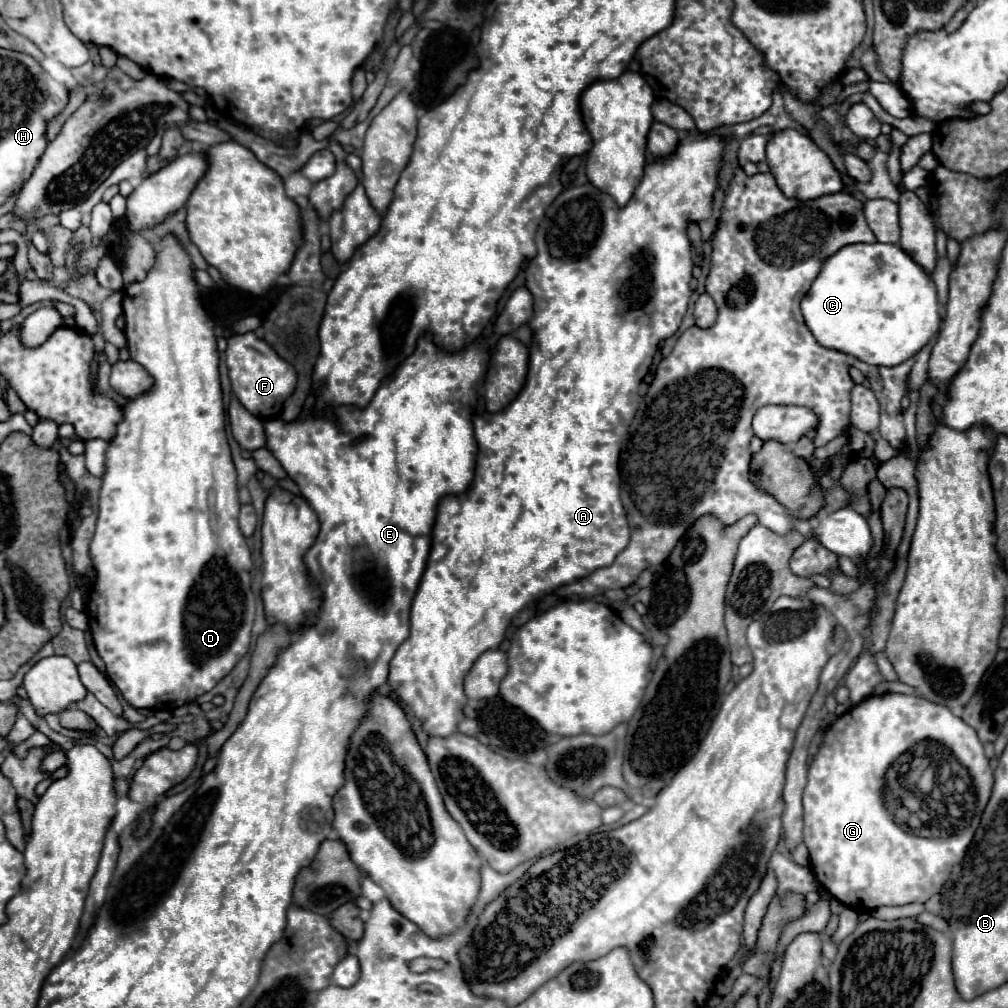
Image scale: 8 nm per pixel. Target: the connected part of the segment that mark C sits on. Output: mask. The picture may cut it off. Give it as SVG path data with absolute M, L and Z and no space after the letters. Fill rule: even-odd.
M850 244L832 254L802 298L804 320L814 338L866 364L896 366L920 352L940 330L934 280L898 244Z

